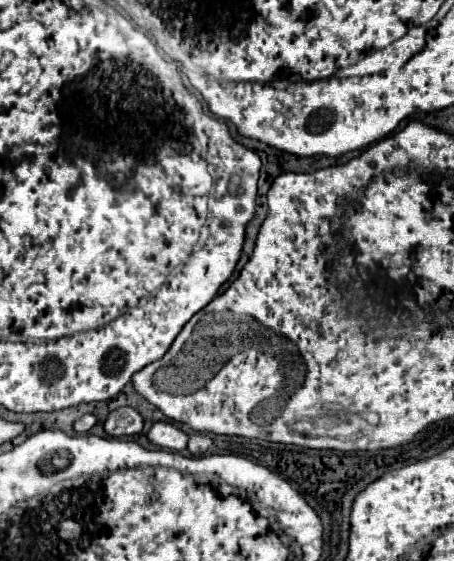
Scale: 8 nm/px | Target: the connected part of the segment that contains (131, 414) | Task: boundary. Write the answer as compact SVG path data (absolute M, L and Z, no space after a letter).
M130 406L110 412L108 420L104 422L104 430L110 436L132 436L142 432L142 428L144 428L144 418Z

